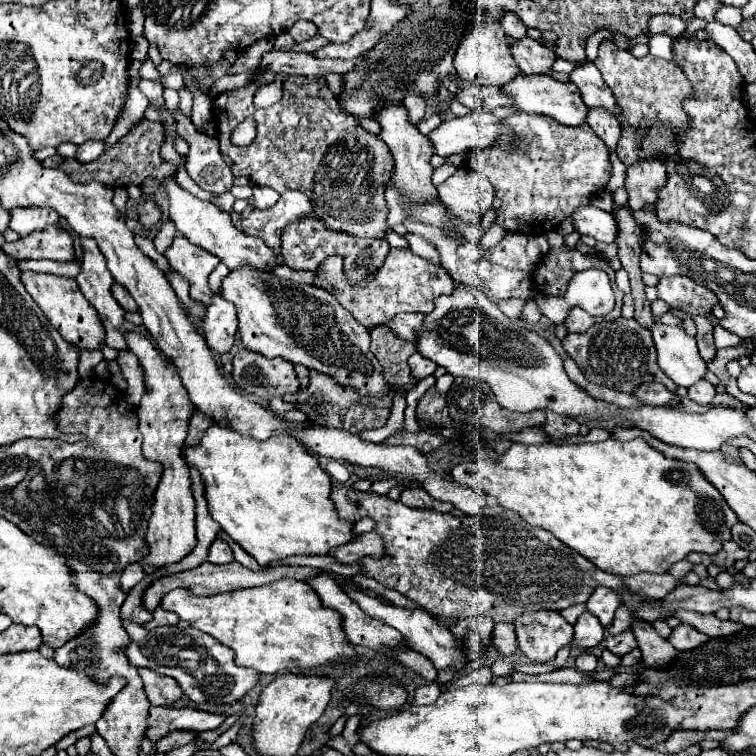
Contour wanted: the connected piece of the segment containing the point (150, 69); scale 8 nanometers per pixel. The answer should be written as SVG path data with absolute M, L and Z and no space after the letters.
M146 59L144 63L142 63L142 67L140 67L140 75L142 75L142 79L150 79L150 81L158 81L160 83L160 73L156 71L156 67L154 67L154 63L150 61L150 59Z

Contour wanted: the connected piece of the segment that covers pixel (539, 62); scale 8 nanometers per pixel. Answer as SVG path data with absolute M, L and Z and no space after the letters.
M522 37L518 41L512 41L510 45L512 57L518 63L520 71L530 73L548 73L554 63L554 51L548 47L542 47L538 41L530 37Z

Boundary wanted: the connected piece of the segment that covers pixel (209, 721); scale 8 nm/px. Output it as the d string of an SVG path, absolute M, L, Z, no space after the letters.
M150 707L148 711L148 739L156 743L168 731L216 729L226 721L226 715L208 713L194 707Z

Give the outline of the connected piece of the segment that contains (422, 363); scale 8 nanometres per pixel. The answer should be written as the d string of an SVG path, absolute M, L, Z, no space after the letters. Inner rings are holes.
M418 351L412 353L412 357L408 359L408 365L410 365L412 375L414 375L416 379L422 379L422 377L432 375L432 373L436 371L436 365L434 365L430 359L424 359Z

